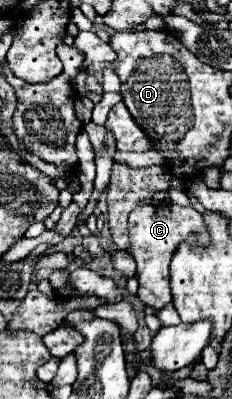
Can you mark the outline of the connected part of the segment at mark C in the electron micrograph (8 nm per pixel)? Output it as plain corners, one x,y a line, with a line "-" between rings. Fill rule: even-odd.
174,202
168,204
144,204
130,212
128,216
128,236
130,236
130,248
126,250
136,260
136,280
140,284
138,298
144,306
154,308
160,312
166,304
172,302
170,294
170,260
176,252
176,246
186,238
186,234
198,234
198,244
208,246
210,237
204,224
202,214
198,214
192,206
180,206

